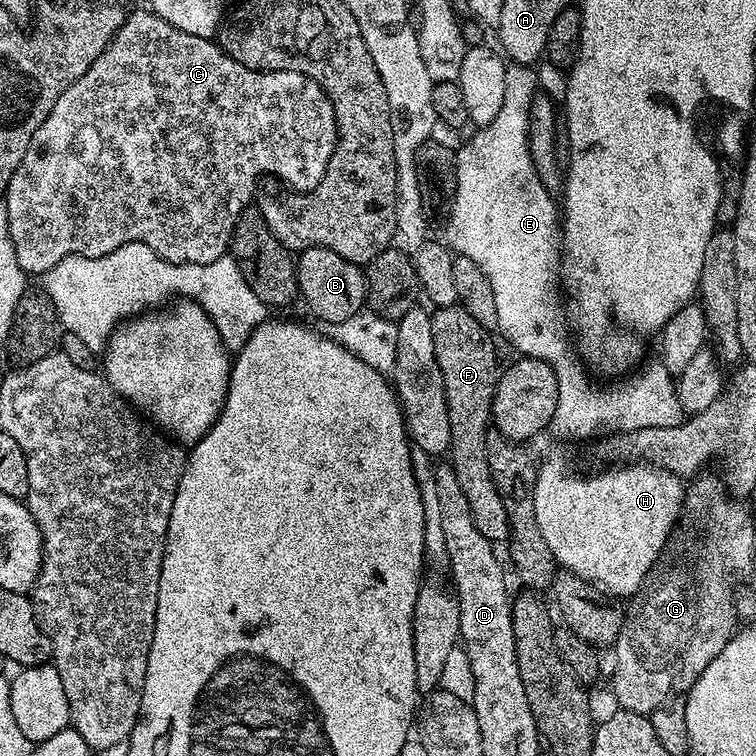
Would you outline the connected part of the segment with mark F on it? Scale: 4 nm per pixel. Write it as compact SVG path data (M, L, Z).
M459 303L448 304L444 308L436 308L431 313L430 330L434 330L434 358L438 358L438 366L442 370L442 382L446 390L446 406L450 410L450 467L458 478L458 486L462 486L462 494L466 494L466 502L470 502L470 514L474 514L474 526L486 534L493 542L507 541L508 514L502 504L502 494L498 494L498 486L490 474L490 458L486 450L486 438L492 424L492 399L498 379L496 368L496 344L492 341L493 333L474 318Z

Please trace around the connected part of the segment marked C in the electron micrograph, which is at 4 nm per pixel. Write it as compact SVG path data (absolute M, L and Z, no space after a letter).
M141 6L127 13L116 37L106 46L106 50L102 50L102 54L98 54L90 70L86 70L86 74L82 74L82 78L74 81L61 94L58 102L54 102L54 110L50 110L46 122L34 130L34 138L30 138L30 146L26 146L22 162L18 162L18 170L14 170L7 190L2 194L10 242L14 244L18 266L25 274L52 272L68 255L102 258L117 250L118 246L134 242L150 246L154 254L171 264L209 264L229 251L236 220L242 210L253 203L256 185L261 177L275 176L298 192L309 192L318 186L318 182L322 182L326 166L336 149L337 139L334 106L318 82L301 72L259 72L242 66L242 62L234 62L230 54L223 52L215 39L207 40L186 34L170 26L170 22L166 22L158 13Z

